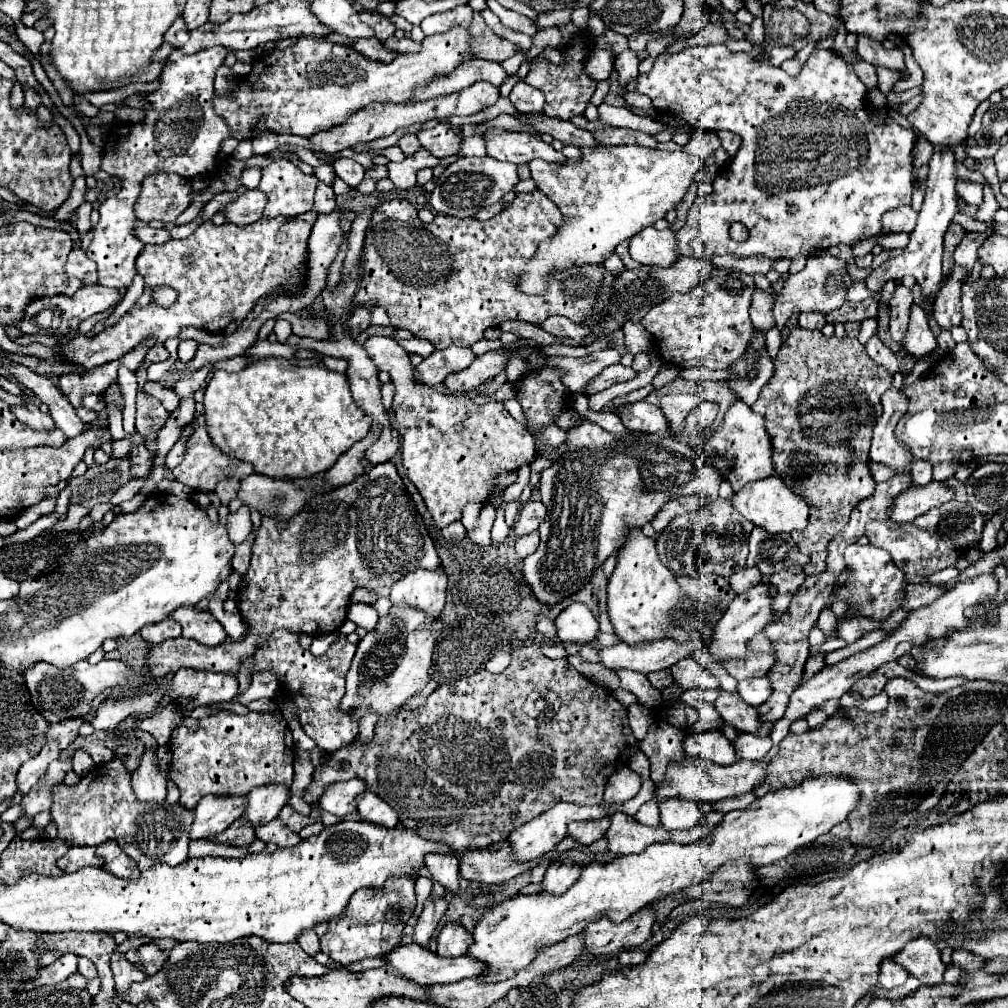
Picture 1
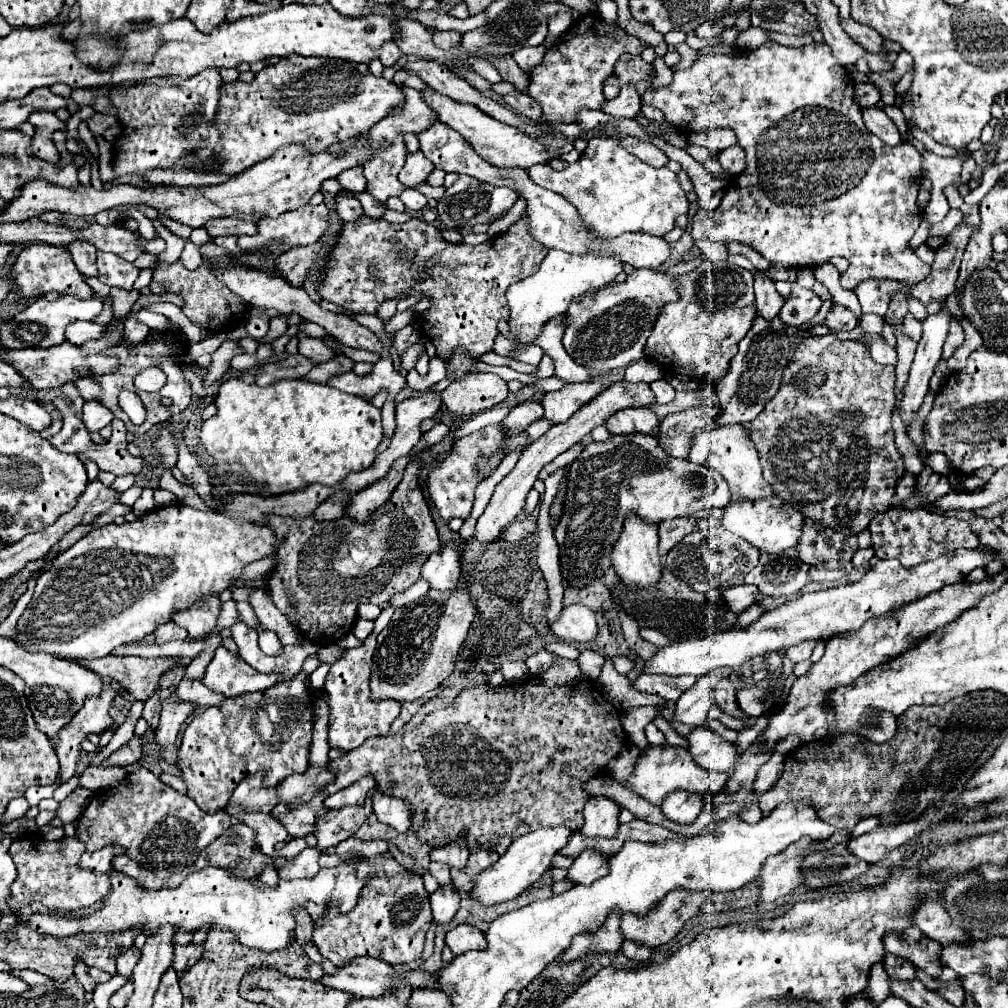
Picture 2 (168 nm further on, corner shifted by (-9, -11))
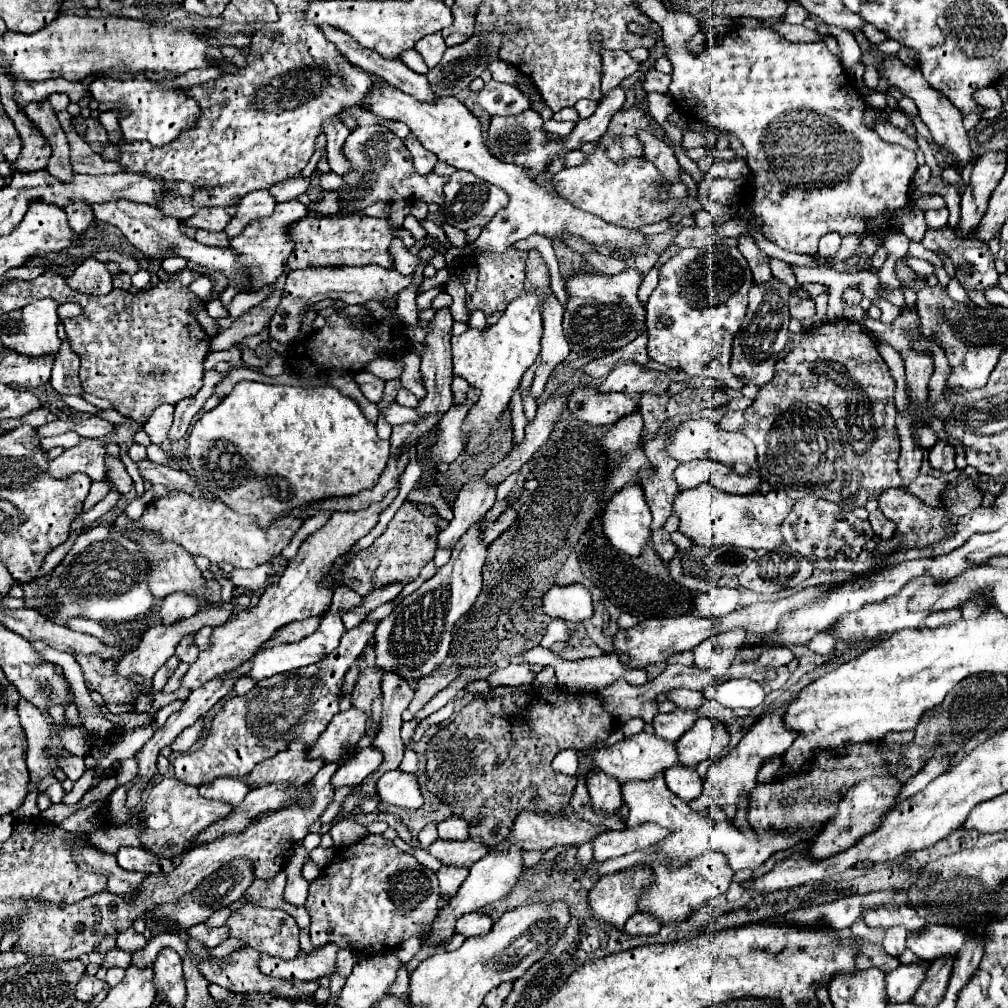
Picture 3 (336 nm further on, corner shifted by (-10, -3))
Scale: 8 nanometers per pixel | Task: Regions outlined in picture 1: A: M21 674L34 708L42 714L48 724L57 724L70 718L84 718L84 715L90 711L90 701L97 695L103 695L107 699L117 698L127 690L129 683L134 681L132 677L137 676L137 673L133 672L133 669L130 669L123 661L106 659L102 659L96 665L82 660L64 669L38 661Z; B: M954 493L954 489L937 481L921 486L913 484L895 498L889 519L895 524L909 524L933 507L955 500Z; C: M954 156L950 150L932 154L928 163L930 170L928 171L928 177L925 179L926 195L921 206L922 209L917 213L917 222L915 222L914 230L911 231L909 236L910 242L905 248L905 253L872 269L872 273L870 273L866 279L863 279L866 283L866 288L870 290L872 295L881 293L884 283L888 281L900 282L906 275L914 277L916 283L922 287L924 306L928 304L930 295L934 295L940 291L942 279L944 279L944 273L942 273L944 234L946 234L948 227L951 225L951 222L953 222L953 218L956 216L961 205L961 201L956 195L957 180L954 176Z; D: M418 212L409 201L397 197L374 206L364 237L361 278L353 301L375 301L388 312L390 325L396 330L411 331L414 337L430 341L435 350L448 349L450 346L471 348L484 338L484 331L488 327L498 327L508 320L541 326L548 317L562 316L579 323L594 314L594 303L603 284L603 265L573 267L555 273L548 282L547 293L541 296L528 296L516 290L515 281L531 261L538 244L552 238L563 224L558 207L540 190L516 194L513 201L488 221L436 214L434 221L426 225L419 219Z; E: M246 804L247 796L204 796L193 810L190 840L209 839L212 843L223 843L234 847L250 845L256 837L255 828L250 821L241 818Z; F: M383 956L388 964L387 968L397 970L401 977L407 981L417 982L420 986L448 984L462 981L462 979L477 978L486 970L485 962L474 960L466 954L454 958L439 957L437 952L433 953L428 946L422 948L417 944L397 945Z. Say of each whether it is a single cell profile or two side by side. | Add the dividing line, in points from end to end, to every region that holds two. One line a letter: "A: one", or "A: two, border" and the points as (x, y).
A: one
B: one
C: one
D: one
E: two, border (240, 818), (238, 817), (221, 832), (207, 838)
F: one

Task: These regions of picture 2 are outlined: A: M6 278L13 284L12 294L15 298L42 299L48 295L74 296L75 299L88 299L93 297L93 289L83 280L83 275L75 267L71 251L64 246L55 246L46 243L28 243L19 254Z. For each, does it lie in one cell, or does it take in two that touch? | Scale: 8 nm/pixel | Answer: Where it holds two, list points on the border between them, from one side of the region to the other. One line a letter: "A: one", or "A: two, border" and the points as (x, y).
A: one

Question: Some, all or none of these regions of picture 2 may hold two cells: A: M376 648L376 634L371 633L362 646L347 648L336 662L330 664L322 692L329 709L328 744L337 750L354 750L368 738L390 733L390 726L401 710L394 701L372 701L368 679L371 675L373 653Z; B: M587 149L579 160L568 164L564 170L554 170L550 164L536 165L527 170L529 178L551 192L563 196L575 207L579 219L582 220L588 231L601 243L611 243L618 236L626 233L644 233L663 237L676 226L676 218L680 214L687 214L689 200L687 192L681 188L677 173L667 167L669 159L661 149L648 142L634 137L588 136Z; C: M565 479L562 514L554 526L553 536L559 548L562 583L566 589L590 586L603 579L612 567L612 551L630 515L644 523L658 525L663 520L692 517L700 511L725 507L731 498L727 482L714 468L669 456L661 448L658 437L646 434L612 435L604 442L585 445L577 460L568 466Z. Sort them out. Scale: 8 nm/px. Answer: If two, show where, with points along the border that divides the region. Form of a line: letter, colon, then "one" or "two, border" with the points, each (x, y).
A: one
B: two, border (620, 137), (618, 142), (635, 156), (651, 165), (666, 165)
C: one

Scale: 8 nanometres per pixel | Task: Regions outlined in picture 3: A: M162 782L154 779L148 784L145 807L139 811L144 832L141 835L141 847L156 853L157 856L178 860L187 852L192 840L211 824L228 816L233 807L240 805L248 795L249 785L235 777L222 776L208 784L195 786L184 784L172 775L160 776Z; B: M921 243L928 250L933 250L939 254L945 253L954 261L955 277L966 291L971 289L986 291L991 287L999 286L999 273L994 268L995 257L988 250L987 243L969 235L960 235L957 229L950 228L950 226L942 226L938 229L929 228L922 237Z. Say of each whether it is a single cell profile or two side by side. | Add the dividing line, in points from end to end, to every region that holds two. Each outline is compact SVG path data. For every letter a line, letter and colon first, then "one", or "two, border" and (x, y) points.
A: two, border (197, 789), (203, 797), (217, 799), (233, 806)
B: one

